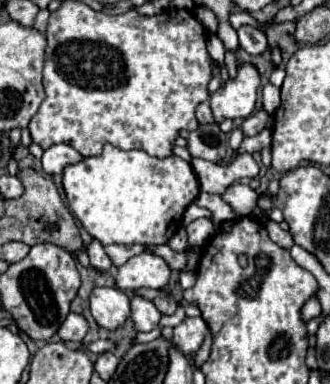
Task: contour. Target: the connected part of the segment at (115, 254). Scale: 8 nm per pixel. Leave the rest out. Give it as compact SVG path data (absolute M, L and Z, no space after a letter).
M110 244L106 246L106 254L110 256L110 260L114 262L114 266L122 266L126 260L130 260L132 256L140 254L144 250L144 246L134 244L134 246L118 246L118 244Z

